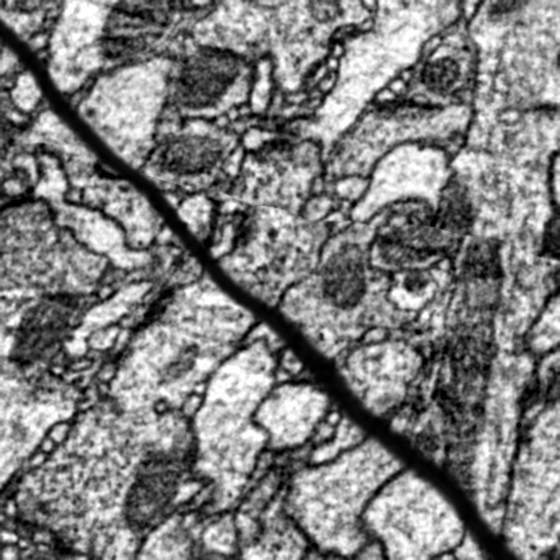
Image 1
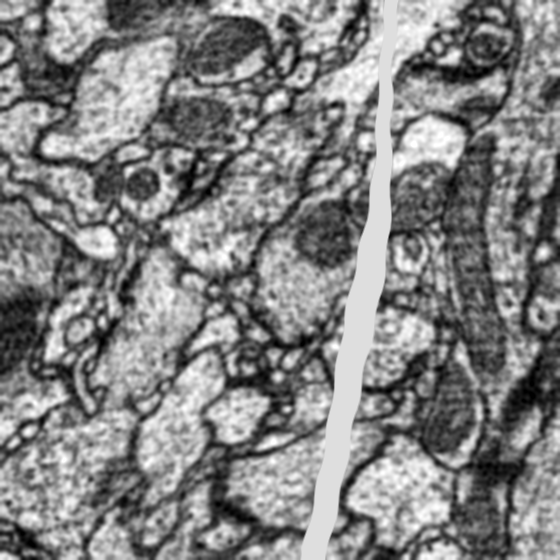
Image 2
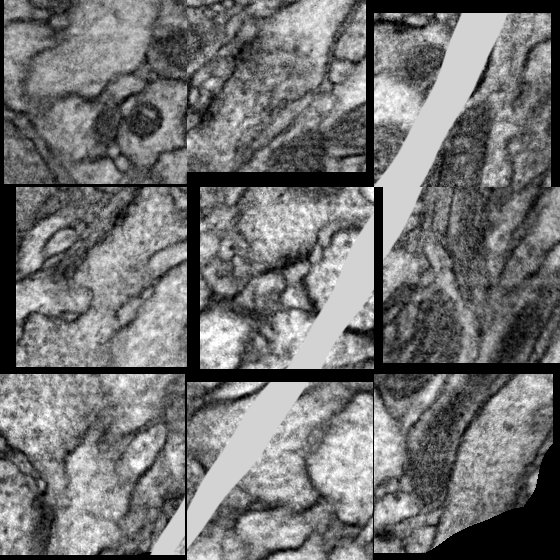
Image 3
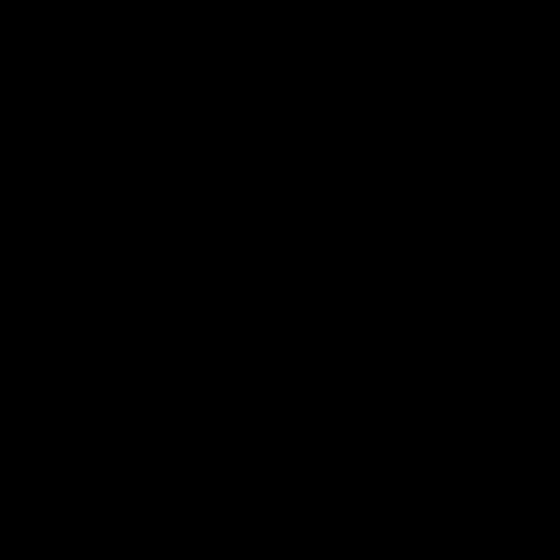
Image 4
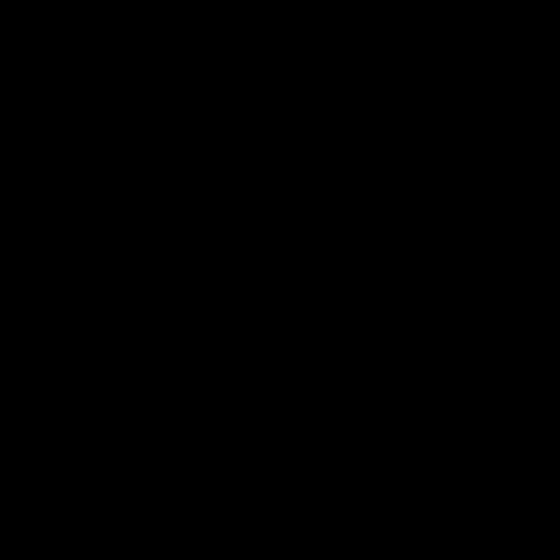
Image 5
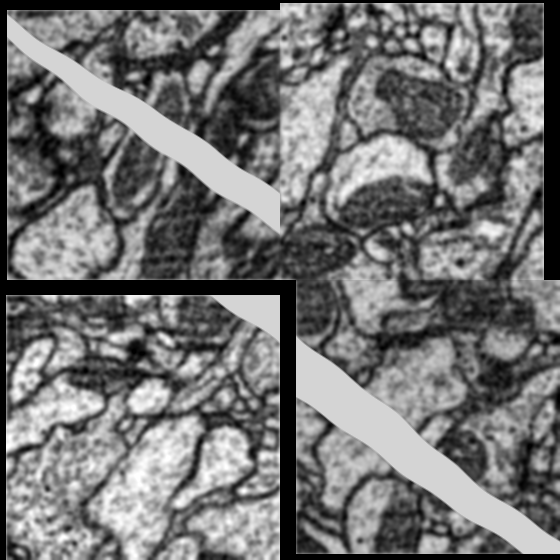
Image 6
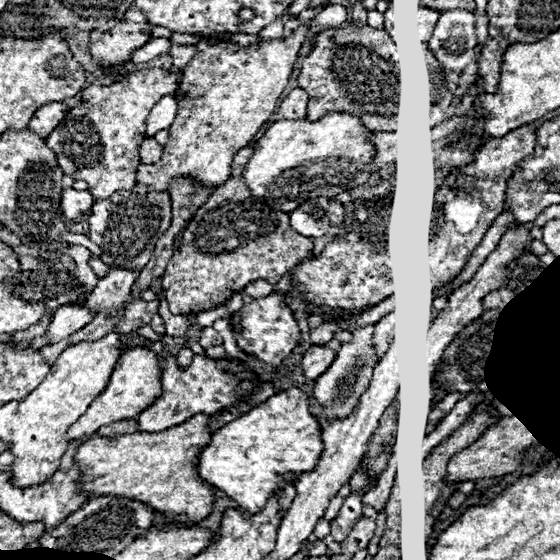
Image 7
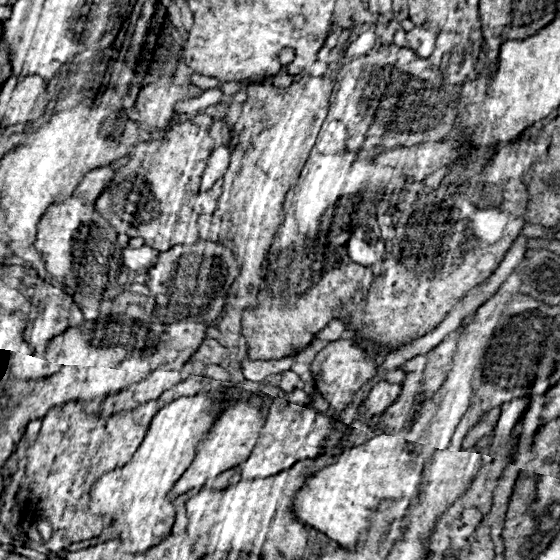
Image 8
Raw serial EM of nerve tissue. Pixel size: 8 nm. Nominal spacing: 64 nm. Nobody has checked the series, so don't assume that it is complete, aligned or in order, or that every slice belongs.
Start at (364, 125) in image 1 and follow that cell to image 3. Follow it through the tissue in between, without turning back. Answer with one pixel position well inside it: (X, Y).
(422, 56)

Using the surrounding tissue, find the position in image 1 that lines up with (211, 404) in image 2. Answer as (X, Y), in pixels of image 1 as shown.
(254, 409)

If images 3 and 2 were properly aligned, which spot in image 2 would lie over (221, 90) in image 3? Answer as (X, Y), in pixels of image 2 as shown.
(233, 163)

